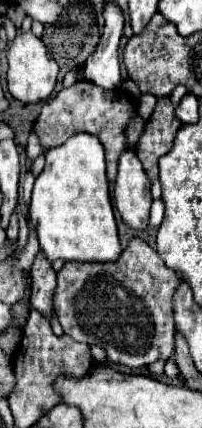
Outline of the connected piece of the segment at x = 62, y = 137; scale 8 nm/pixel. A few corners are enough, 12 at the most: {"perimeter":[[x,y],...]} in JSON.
{"perimeter":[[62,89],[34,123],[44,149],[98,137],[114,183],[136,115],[126,89]]}

